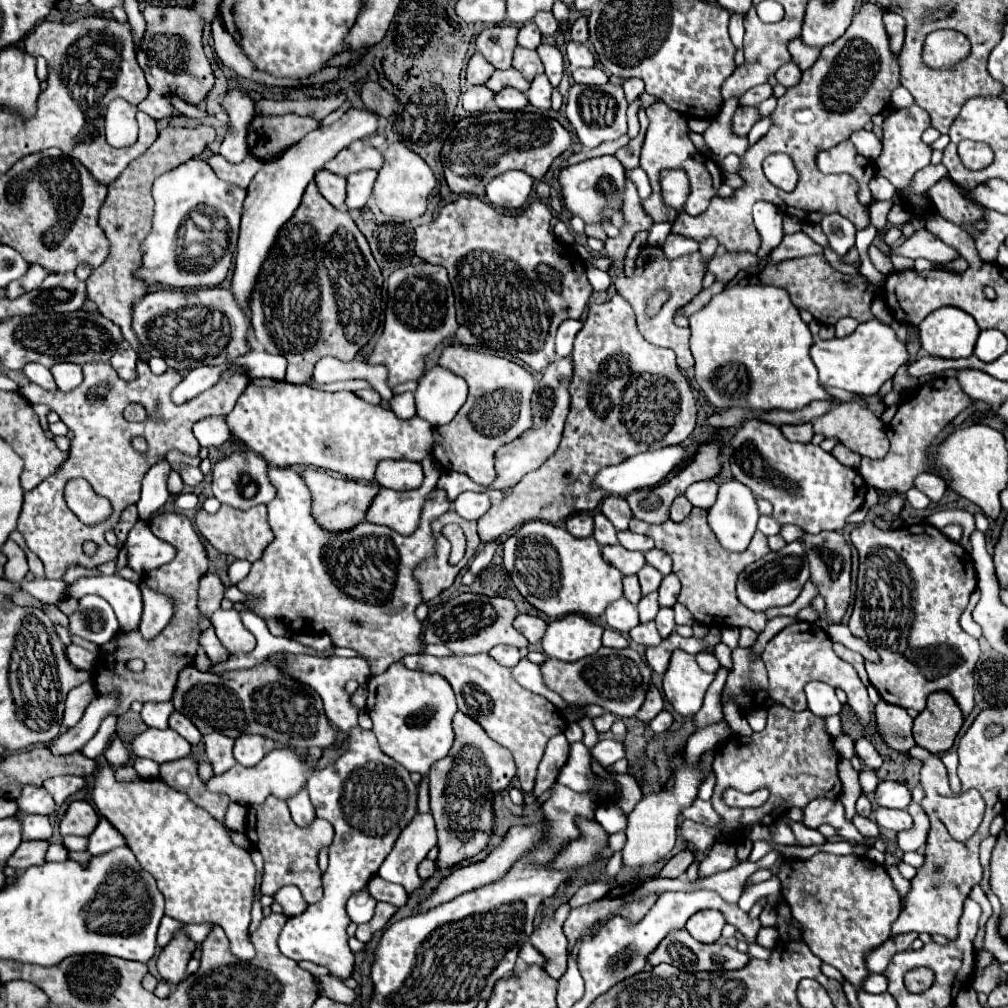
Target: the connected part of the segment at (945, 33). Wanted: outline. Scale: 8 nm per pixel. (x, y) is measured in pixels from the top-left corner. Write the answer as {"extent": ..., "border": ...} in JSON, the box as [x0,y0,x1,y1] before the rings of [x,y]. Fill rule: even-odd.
{"extent":[923,29,967,67],"border":[[[949,29],[933,31],[927,35],[923,47],[923,61],[929,67],[955,65],[955,61],[963,61],[963,57],[967,57],[967,49],[967,37],[963,37],[961,33]]]}

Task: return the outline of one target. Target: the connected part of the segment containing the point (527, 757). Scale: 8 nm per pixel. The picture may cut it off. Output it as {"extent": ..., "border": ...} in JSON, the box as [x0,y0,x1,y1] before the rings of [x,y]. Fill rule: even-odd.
{"extent":[403,653,567,793],"border":[[[485,653],[465,657],[445,657],[445,659],[433,655],[407,655],[403,657],[403,665],[413,671],[427,671],[447,679],[457,695],[459,711],[475,719],[493,741],[497,741],[499,745],[507,747],[513,753],[521,791],[523,793],[533,791],[537,765],[543,757],[547,741],[551,739],[551,735],[559,735],[567,727],[563,713],[555,709],[555,705],[551,705],[545,697],[539,697],[529,689],[521,687],[507,667],[495,663],[493,657]]]}

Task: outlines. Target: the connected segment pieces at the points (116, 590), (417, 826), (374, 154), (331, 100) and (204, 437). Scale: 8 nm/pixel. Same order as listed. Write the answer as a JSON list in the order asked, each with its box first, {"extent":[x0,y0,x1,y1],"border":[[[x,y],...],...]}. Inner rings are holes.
[{"extent":[67,575,141,631],"border":[[[99,575],[99,577],[81,577],[67,587],[67,597],[81,599],[83,595],[103,597],[115,611],[123,631],[139,629],[141,617],[141,593],[139,587],[119,575]]]},{"extent":[379,813,437,895],"border":[[[417,813],[395,841],[391,857],[379,867],[379,875],[391,883],[401,883],[407,895],[415,893],[421,887],[417,865],[427,857],[435,843],[437,835],[431,813]]]},{"extent":[325,141,383,177],"border":[[[353,141],[347,149],[339,151],[331,161],[325,163],[325,169],[347,177],[351,173],[363,171],[363,169],[375,169],[379,171],[383,167],[383,155],[379,149],[375,149],[367,141]]]},{"extent":[255,91,345,119],"border":[[[343,91],[321,97],[321,99],[303,99],[303,101],[269,101],[269,99],[261,99],[255,105],[255,113],[273,113],[273,115],[295,113],[295,115],[311,115],[315,119],[323,119],[329,113],[333,113],[343,101],[345,101]]]},{"extent":[193,417,233,447],"border":[[[205,417],[193,425],[193,433],[201,447],[221,447],[233,437],[225,417]]]}]

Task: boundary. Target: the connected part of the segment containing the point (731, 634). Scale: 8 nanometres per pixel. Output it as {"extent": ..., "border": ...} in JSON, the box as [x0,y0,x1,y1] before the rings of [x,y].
{"extent":[721,627,740,650],"border":[[[723,627],[721,641],[732,650],[738,647],[740,629],[738,627]]]}

